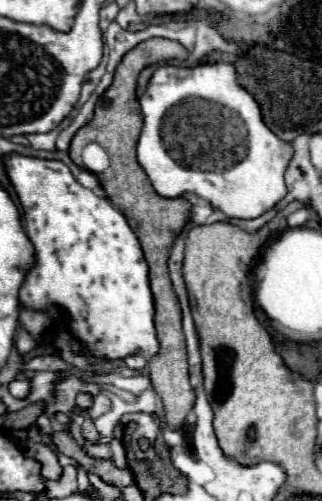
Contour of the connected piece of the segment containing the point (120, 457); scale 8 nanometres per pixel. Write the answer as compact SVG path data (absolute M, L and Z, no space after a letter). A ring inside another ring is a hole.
M112 438L110 440L110 448L112 448L112 460L118 468L126 468L126 452L124 452L124 446L118 438Z

